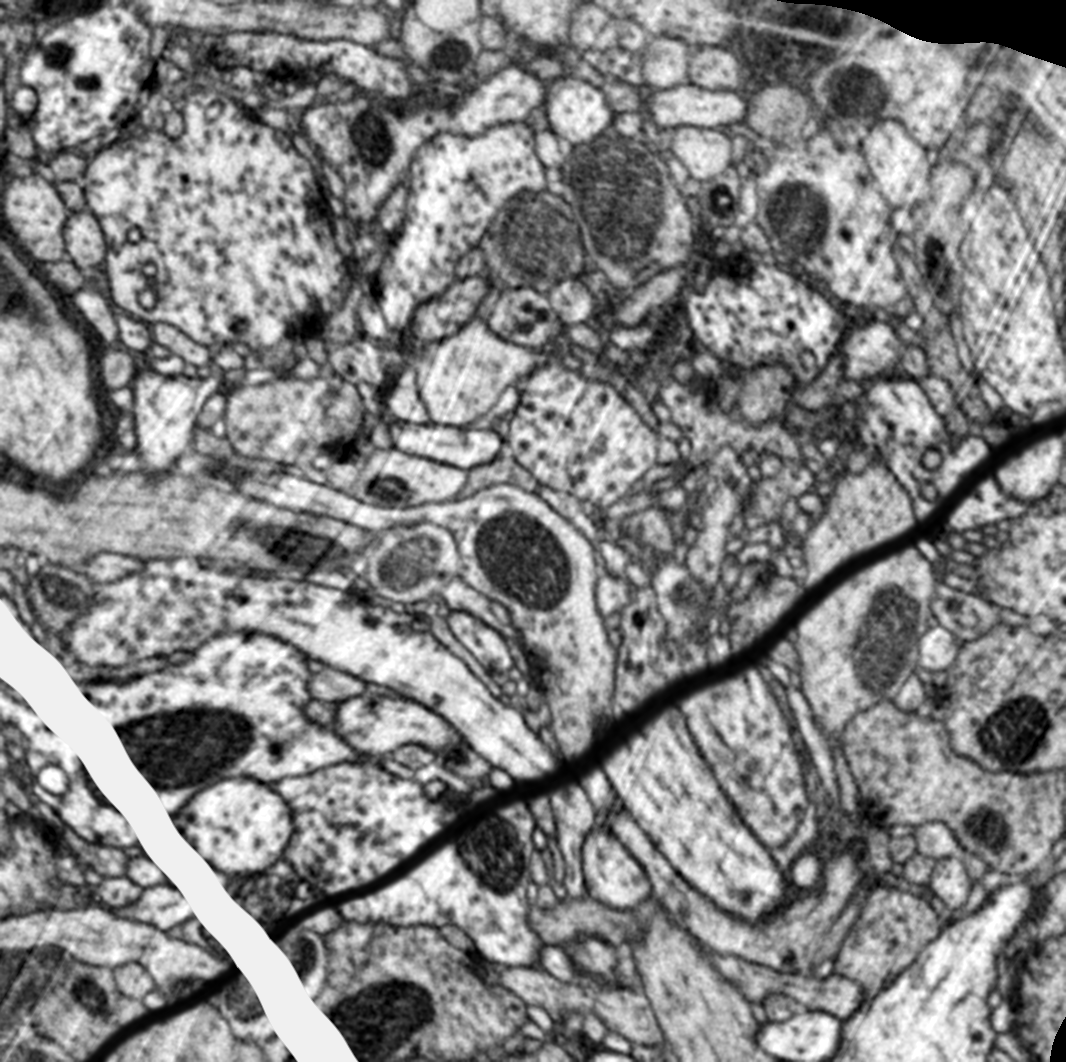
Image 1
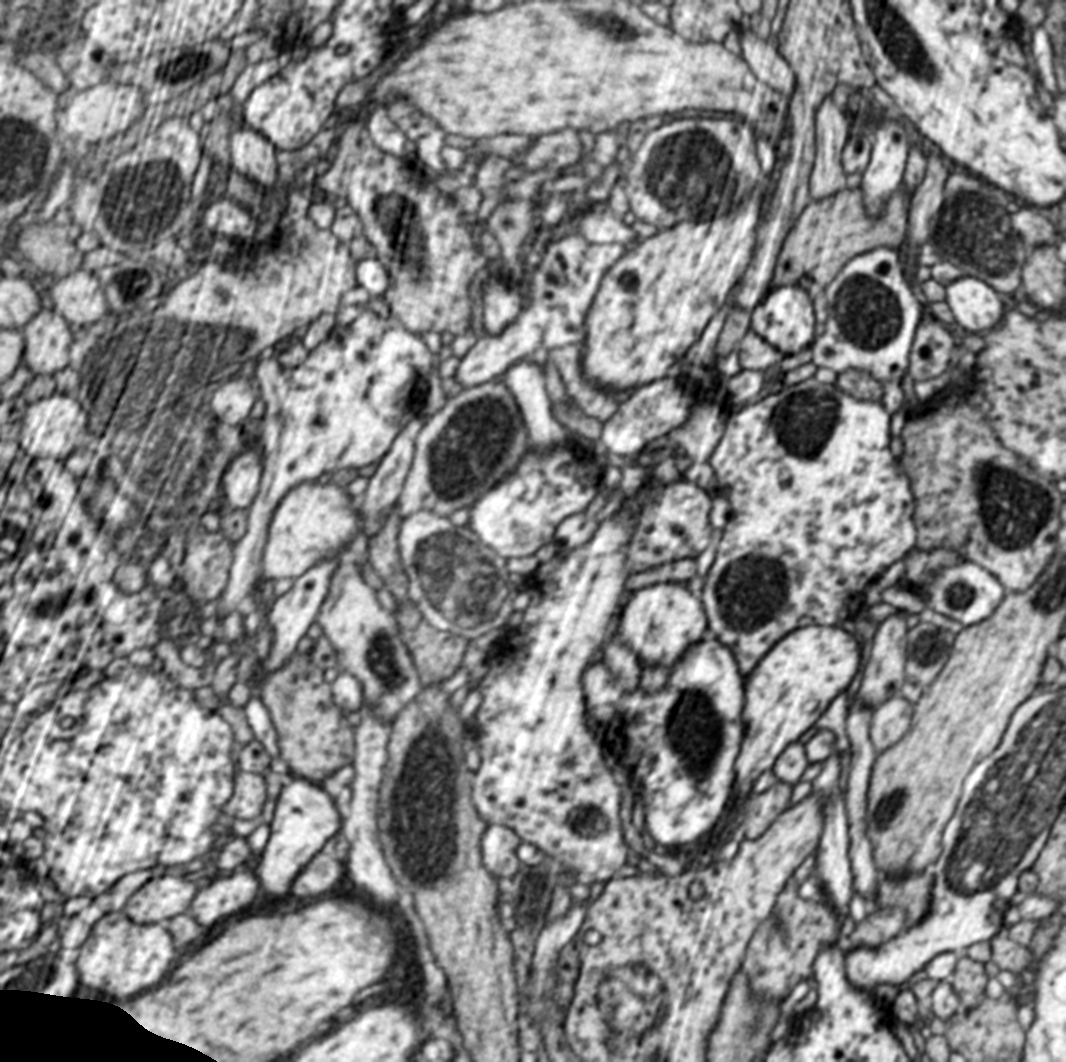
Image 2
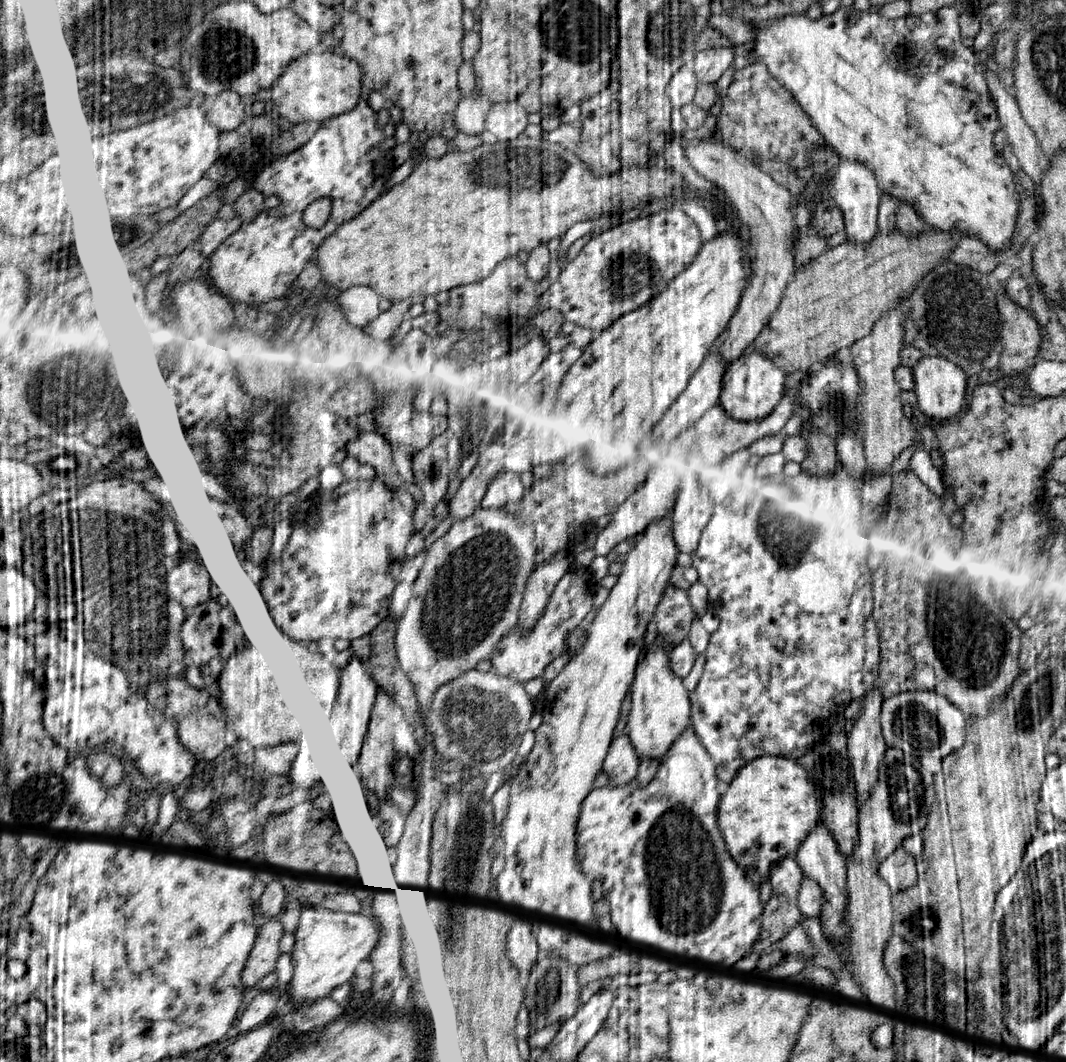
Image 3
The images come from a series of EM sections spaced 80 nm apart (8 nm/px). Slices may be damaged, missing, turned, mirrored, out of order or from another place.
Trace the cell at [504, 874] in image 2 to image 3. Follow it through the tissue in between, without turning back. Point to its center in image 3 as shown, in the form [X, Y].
[522, 947]

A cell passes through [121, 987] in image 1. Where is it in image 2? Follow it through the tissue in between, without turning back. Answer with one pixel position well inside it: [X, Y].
[892, 721]

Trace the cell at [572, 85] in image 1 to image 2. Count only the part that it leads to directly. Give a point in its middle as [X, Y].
[57, 428]

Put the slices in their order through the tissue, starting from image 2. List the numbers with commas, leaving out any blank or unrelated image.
2, 3, 1

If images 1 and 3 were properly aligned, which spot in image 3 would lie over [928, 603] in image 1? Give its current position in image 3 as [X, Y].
[466, 145]

